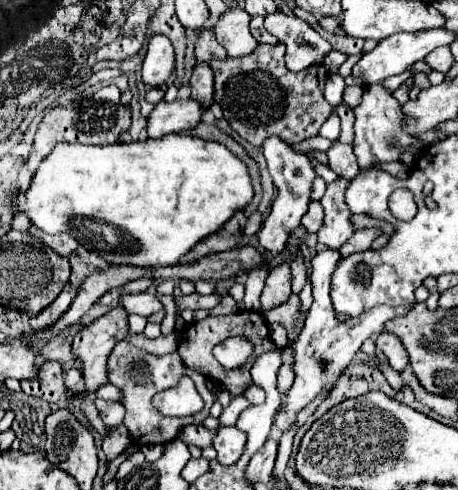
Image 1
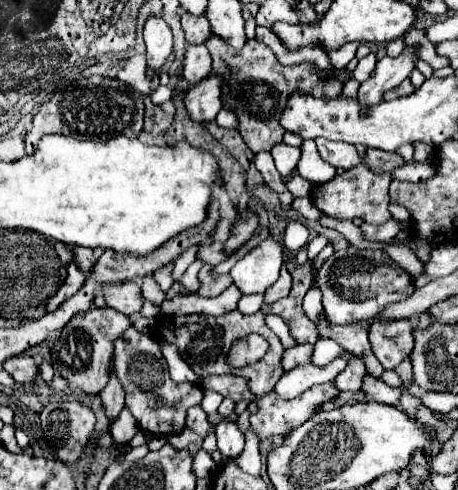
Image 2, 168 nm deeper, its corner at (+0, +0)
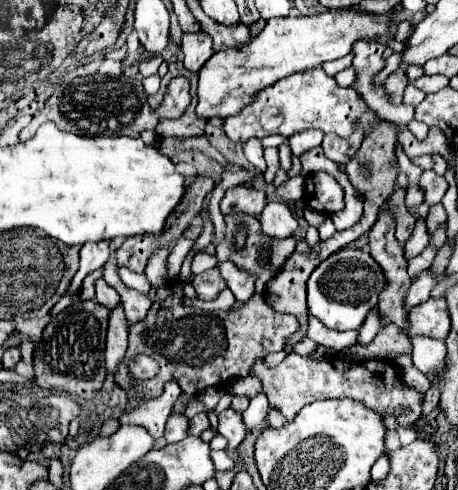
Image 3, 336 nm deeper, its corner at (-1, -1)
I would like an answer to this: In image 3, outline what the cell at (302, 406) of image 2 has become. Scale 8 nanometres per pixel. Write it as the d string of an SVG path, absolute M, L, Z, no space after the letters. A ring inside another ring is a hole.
M291 353L277 367L267 367L265 359L257 359L257 363L253 363L253 375L261 379L269 407L279 409L287 417L287 421L293 421L297 413L313 401L339 397L361 401L365 407L385 415L393 415L397 407L411 407L407 413L399 415L399 423L403 427L409 427L421 415L421 393L417 393L413 387L403 387L403 379L399 377L399 369L393 361L309 361L307 357Z

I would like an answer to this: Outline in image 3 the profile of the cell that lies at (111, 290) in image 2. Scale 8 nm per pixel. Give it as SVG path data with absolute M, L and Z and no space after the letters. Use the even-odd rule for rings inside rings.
M97 279L97 283L95 283L95 291L97 291L95 299L97 299L101 305L105 305L105 307L109 307L109 309L117 307L117 303L119 303L119 295L117 295L117 291L115 291L113 287L109 287L103 279Z

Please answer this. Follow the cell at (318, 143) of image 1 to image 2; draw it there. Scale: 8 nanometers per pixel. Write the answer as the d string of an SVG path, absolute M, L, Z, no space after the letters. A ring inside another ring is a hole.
M276 144L272 150L270 150L272 158L274 158L274 164L276 164L276 170L286 178L294 172L296 168L296 162L300 160L300 150L298 148L292 148L292 146L286 146L286 144Z

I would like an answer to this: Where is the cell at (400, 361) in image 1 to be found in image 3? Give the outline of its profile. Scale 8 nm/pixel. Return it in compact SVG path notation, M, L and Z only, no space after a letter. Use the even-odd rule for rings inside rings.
M385 207L379 211L379 219L377 223L373 225L373 229L369 231L369 245L371 245L371 255L373 259L383 267L385 271L385 279L387 279L387 287L385 291L379 295L379 303L377 303L377 309L379 309L379 317L383 319L383 323L393 323L397 325L405 335L409 335L405 331L405 327L409 325L409 307L405 307L405 295L411 287L411 277L407 273L407 259L405 259L405 251L403 247L397 243L395 239L395 225L393 225L393 219L391 215L385 211Z

